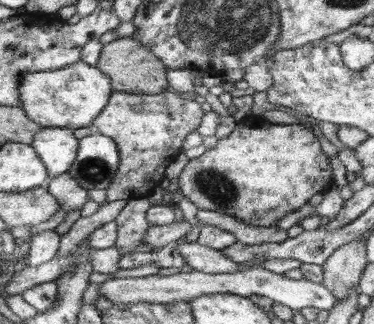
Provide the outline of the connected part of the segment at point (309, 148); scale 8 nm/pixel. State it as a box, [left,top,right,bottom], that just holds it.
[177,122,332,227]

